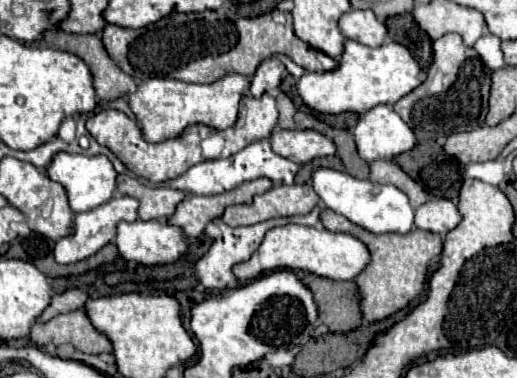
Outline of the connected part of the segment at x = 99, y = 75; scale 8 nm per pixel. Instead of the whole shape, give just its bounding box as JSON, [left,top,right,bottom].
[45,29,137,101]

